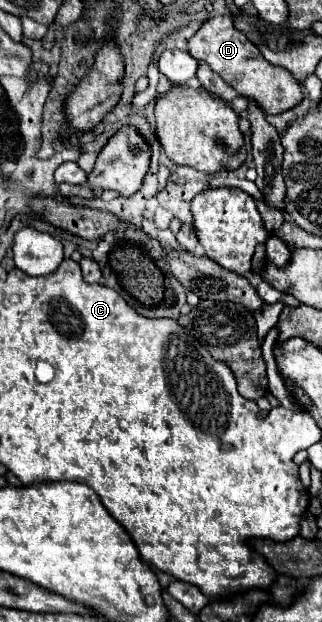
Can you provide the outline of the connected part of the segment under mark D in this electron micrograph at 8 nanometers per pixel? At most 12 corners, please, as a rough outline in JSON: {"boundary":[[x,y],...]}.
{"boundary":[[214,16],[188,42],[238,94],[266,114],[304,98],[300,82],[268,64],[234,28]]}

